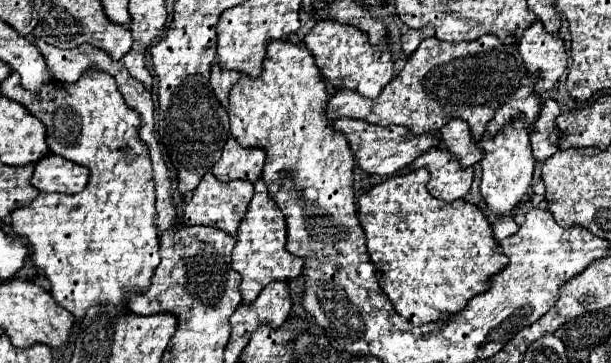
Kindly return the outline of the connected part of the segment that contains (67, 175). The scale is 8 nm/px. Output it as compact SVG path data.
M53 153L35 163L35 173L31 179L33 187L43 193L57 191L67 195L79 193L87 185L87 181L89 181L87 167L57 157Z

